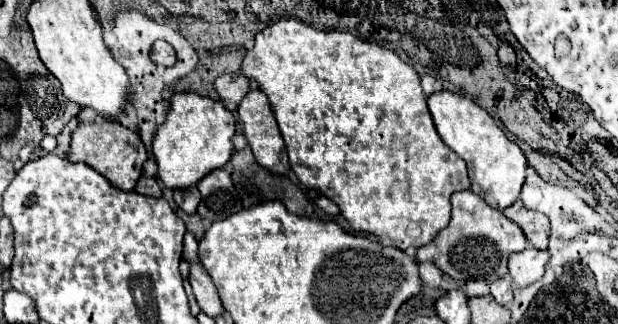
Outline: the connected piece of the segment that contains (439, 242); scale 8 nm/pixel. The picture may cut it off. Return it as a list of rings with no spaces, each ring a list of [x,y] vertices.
[[[458,191],[450,197],[452,203],[452,219],[448,227],[440,229],[438,235],[424,247],[418,249],[416,259],[420,263],[432,261],[438,269],[442,269],[452,279],[482,279],[486,283],[492,283],[496,279],[506,277],[508,273],[508,257],[512,253],[524,251],[528,239],[524,237],[524,231],[504,217],[502,211],[492,209],[482,197],[476,197],[472,191]]]

